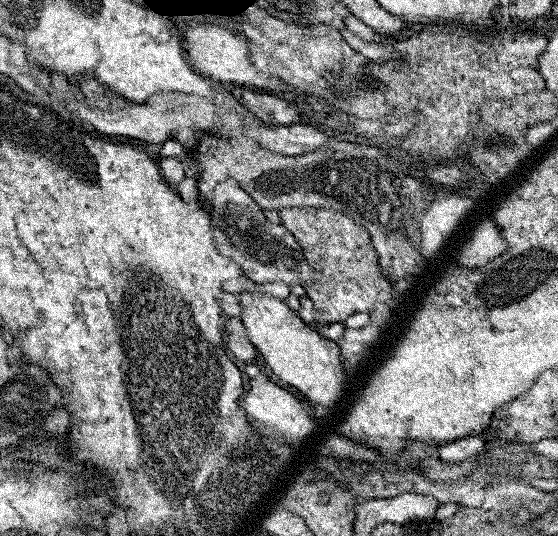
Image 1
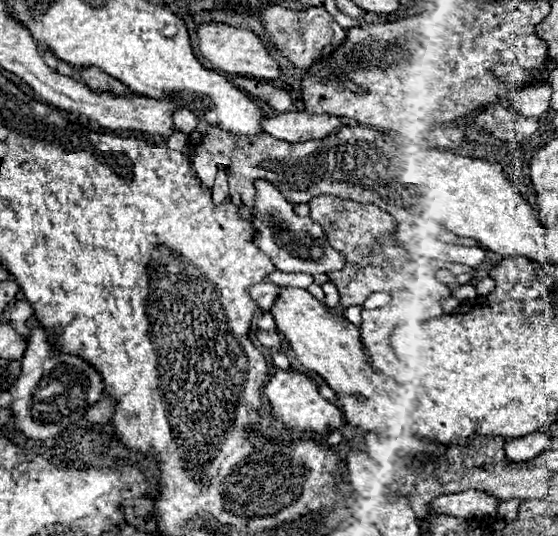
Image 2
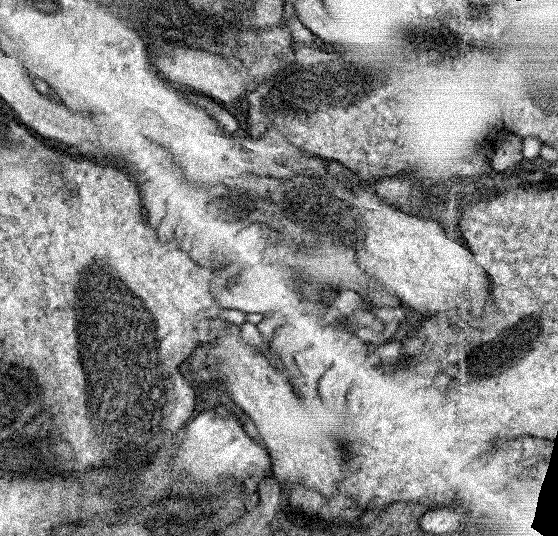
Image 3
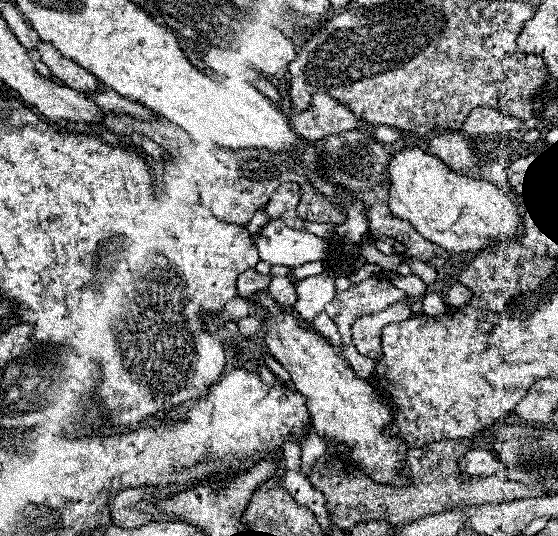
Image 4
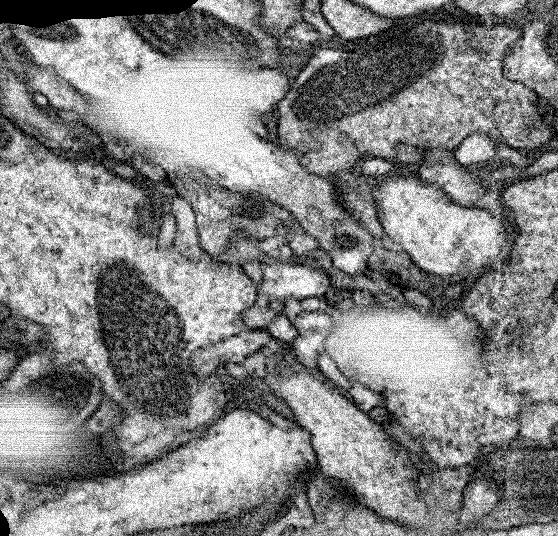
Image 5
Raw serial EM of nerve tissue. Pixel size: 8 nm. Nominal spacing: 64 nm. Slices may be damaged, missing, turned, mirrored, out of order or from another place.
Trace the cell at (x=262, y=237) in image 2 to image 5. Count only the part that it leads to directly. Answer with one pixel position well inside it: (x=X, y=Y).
(x=281, y=280)

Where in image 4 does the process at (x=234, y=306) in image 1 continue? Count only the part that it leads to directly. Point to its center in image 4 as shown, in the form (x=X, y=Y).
(x=252, y=281)

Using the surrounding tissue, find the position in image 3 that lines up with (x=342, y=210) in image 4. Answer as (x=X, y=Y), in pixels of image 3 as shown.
(x=309, y=253)

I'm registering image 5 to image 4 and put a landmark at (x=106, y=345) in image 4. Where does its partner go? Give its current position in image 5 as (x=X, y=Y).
(x=110, y=391)

